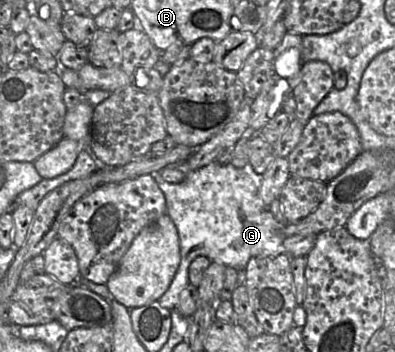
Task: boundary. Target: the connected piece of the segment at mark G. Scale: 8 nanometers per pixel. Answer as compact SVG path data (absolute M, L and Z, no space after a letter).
M214 161L201 169L187 171L185 180L178 184L163 181L158 173L151 175L154 176L165 196L167 214L177 228L180 246L178 270L169 288L158 300L162 307L168 310L176 308L180 293L189 283L189 266L198 256L205 256L211 262L217 262L226 267L244 270L253 257L276 257L286 252L283 245L285 237L282 233L285 224L278 222L265 206L259 195L258 178L248 169L238 169L231 163L221 165Z

